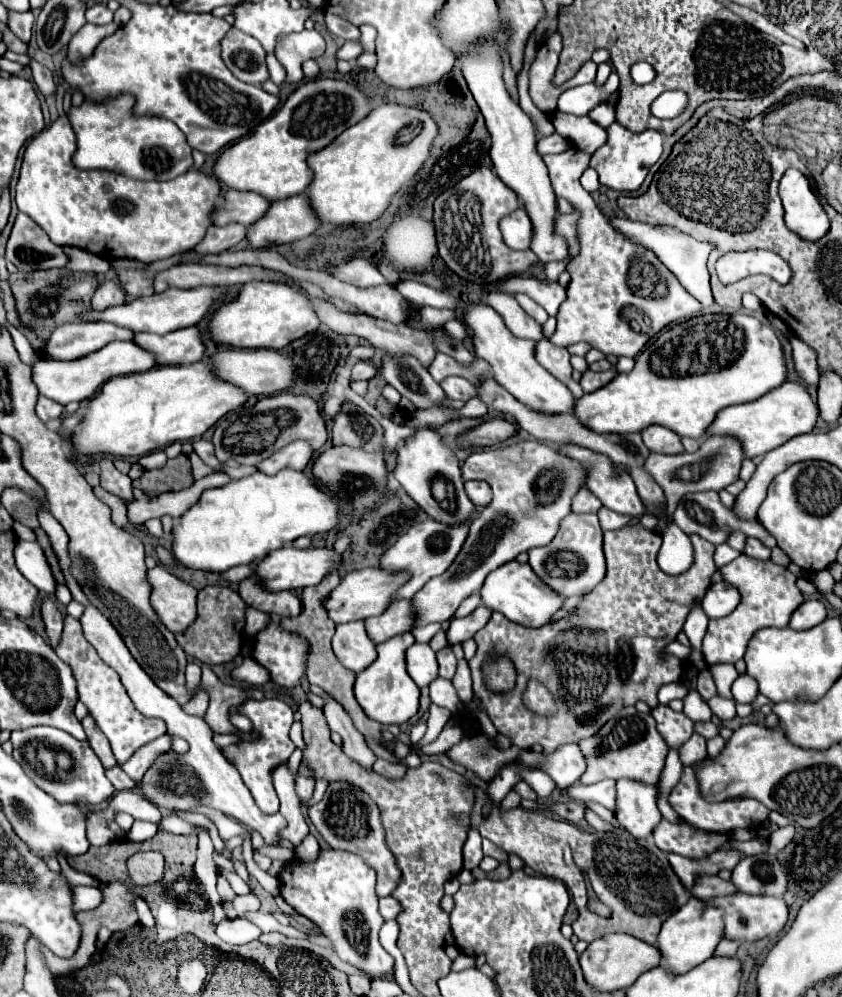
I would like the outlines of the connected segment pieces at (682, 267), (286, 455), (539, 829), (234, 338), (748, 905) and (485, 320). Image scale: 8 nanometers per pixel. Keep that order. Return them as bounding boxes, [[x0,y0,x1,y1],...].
[[609,216,715,308],[257,442,313,474],[471,786,691,944],[207,282,319,350],[703,892,787,942],[463,304,573,412]]

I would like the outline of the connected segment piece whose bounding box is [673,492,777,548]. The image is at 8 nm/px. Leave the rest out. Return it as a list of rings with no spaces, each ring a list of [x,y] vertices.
[[[699,492],[699,494],[687,494],[681,498],[675,514],[673,514],[673,522],[685,532],[685,534],[699,534],[701,538],[709,540],[711,544],[725,544],[729,534],[733,532],[743,532],[745,536],[753,536],[761,542],[765,542],[769,548],[775,548],[775,540],[771,540],[769,532],[765,532],[765,528],[761,528],[761,524],[757,520],[741,520],[731,508],[725,508],[719,500],[717,492]]]

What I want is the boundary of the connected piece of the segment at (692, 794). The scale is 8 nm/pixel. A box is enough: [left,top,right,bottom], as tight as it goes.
[669,766,769,832]

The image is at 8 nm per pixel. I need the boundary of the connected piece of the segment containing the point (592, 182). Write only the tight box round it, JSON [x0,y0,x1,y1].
[581,168,599,192]

